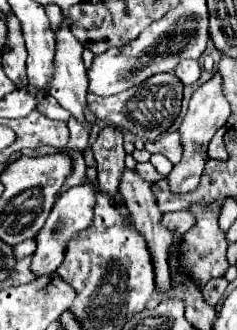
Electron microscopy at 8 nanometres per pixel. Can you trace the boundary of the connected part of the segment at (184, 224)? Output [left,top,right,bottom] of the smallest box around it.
[161,210,193,234]

